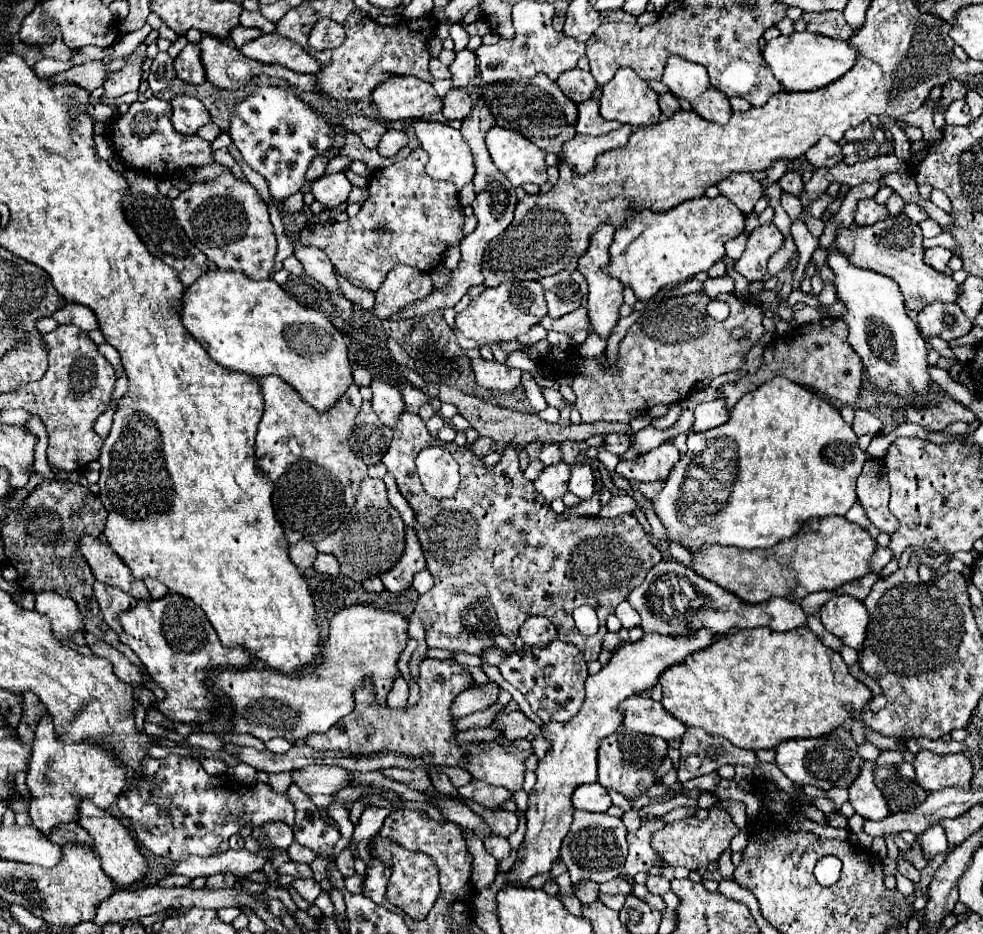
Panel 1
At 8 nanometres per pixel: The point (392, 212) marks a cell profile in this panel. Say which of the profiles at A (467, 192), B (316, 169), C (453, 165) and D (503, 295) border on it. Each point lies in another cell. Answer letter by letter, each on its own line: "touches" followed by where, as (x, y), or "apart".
A: touches (459, 200)
B: apart
C: touches (431, 176)
D: apart

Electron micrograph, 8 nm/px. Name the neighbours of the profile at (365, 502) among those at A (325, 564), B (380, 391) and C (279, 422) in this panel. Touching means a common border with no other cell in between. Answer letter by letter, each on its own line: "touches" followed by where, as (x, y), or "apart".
A: touches (333, 556)
B: apart
C: touches (347, 515)

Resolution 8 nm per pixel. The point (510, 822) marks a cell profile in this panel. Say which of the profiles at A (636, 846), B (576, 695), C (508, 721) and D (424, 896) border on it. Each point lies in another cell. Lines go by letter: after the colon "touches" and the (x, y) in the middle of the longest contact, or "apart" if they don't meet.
A: apart
B: apart
C: apart
D: apart

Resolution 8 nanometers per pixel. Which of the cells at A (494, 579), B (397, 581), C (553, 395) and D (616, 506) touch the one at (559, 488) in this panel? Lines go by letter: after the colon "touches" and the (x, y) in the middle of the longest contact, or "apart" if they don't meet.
A: touches (541, 495)
B: apart
C: apart
D: apart

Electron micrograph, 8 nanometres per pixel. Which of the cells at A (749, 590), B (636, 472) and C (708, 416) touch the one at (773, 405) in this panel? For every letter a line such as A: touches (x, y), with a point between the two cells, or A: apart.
A: touches (774, 544)
B: touches (671, 467)
C: touches (714, 426)

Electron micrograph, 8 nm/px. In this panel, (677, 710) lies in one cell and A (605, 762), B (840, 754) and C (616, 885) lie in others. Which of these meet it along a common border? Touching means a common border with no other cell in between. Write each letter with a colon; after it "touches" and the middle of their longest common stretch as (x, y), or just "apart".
A: apart
B: touches (806, 737)
C: apart

